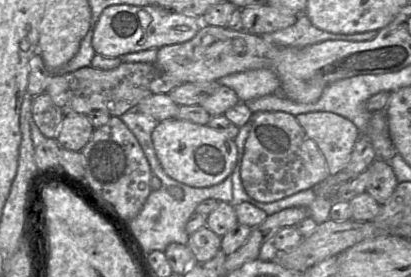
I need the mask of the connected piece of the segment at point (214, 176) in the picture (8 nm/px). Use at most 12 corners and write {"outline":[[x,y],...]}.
{"outline":[[176,118],[151,134],[164,172],[194,188],[224,181],[237,147]]}

